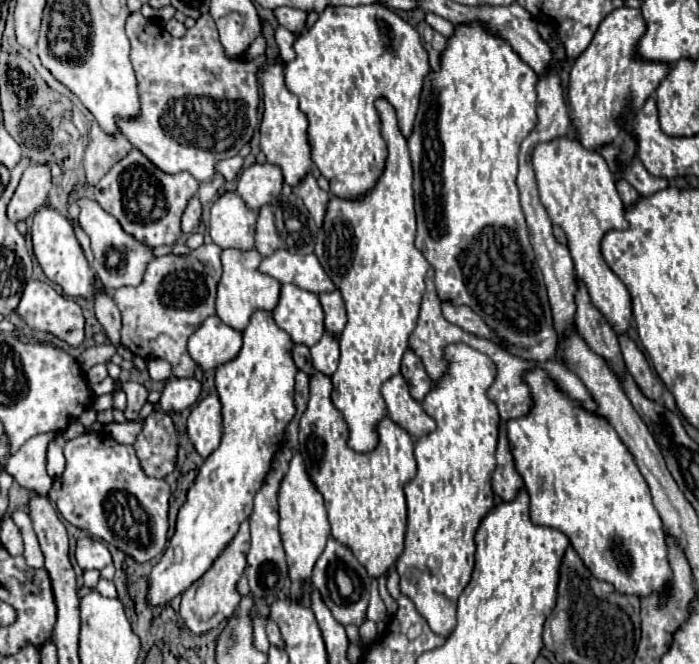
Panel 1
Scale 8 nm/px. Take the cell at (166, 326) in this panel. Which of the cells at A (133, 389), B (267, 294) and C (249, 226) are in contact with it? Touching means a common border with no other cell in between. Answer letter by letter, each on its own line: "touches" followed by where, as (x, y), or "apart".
A: apart
B: touches (218, 282)
C: touches (217, 245)

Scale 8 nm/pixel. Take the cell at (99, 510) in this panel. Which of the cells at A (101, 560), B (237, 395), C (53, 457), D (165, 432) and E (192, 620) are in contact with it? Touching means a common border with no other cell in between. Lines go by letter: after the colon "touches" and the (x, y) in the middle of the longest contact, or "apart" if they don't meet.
A: touches (99, 539)
B: touches (165, 547)
C: touches (65, 462)
D: touches (141, 467)
E: apart

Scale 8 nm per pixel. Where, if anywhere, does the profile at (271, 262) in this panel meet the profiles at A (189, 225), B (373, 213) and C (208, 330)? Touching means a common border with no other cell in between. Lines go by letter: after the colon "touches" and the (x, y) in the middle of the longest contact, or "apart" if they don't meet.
A: apart
B: touches (325, 271)
C: apart

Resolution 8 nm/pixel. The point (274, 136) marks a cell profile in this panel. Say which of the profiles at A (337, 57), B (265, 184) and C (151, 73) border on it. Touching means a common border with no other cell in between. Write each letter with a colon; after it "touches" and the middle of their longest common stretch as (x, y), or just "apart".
A: touches (300, 111)
B: touches (279, 168)
C: touches (258, 75)

